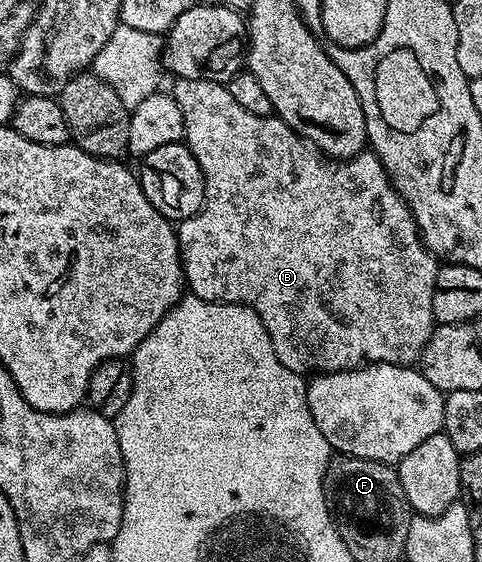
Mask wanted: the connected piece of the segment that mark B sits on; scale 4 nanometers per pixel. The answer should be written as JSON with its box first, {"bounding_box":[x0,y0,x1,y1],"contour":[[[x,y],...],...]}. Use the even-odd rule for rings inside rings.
{"bounding_box":[173,79,437,374],"contour":[[[180,79],[174,83],[173,95],[177,106],[181,106],[183,140],[193,158],[197,158],[197,166],[201,166],[205,182],[203,206],[199,213],[182,221],[177,228],[179,255],[190,295],[218,304],[243,304],[254,310],[273,342],[273,350],[279,361],[289,370],[300,374],[344,372],[350,368],[361,368],[364,364],[414,365],[423,352],[425,342],[429,342],[431,329],[436,327],[433,290],[437,260],[427,251],[413,214],[374,152],[364,150],[348,160],[324,158],[278,116],[272,114],[262,117],[245,110],[245,106],[241,106],[241,102],[235,101],[233,94],[229,94],[226,84],[212,80]]]}

